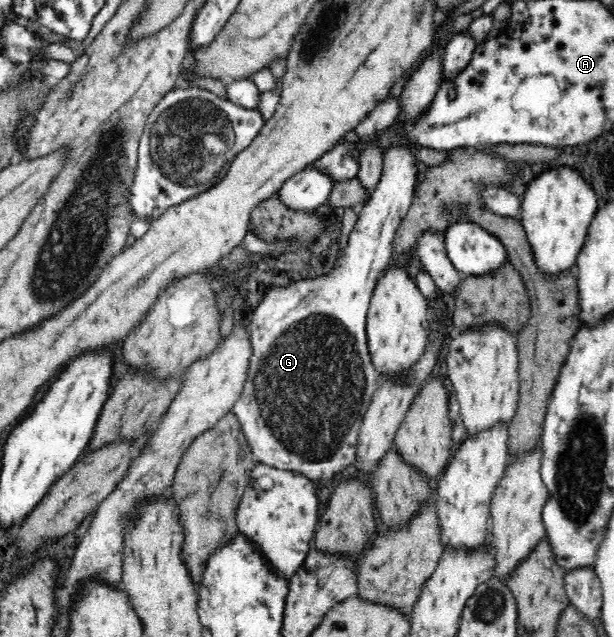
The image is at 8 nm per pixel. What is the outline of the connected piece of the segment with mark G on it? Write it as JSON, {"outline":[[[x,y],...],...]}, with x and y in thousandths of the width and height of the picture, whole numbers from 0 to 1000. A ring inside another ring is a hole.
{"outline":[[[638,223],[638,226],[632,226],[632,232],[625,232],[625,239],[622,239],[622,273],[619,273],[619,283],[616,283],[612,295],[606,300],[604,309],[583,328],[583,342],[577,358],[567,369],[565,383],[557,389],[557,396],[547,411],[544,411],[539,425],[515,436],[476,441],[471,447],[443,451],[433,455],[425,469],[427,473],[415,484],[410,499],[404,502],[407,526],[410,527],[412,557],[406,565],[404,590],[394,619],[383,631],[378,645],[386,653],[402,697],[407,700],[414,719],[420,727],[485,743],[498,749],[502,755],[508,755],[515,766],[521,761],[536,760],[550,743],[562,743],[572,738],[577,725],[581,722],[581,710],[586,700],[586,670],[590,669],[591,656],[599,644],[609,612],[612,612],[612,598],[617,587],[612,582],[612,576],[609,576],[609,570],[606,570],[599,548],[596,520],[598,493],[614,438],[642,405],[640,377],[645,361],[650,359],[650,352],[668,330],[673,311],[676,309],[676,295],[682,287],[682,251],[678,246],[682,234],[669,229],[666,223],[658,223],[658,226],[653,226],[653,223]]]}

